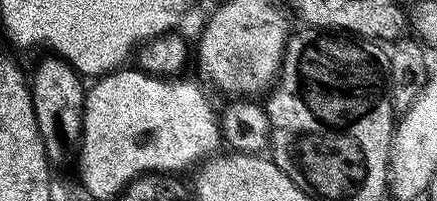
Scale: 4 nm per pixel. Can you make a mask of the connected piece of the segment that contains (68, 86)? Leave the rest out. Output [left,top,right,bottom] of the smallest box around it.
[29,53,87,164]

